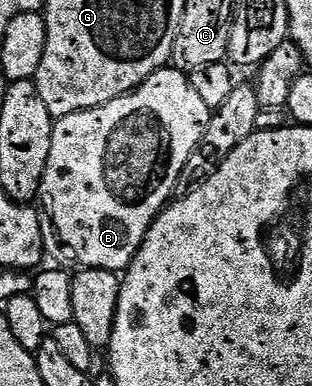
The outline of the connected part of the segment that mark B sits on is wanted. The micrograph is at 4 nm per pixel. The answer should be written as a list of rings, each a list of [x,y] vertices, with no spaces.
[[[173,66],[160,68],[154,72],[144,84],[140,84],[133,92],[126,92],[124,96],[119,96],[111,100],[108,104],[102,104],[96,108],[90,108],[84,112],[74,112],[68,116],[60,116],[54,121],[53,142],[49,146],[49,158],[45,166],[43,181],[39,187],[37,197],[38,203],[43,203],[41,207],[41,216],[48,225],[52,224],[55,228],[44,226],[41,230],[41,238],[44,242],[44,250],[48,257],[51,256],[56,265],[66,266],[71,270],[82,270],[84,268],[100,268],[109,270],[116,274],[122,274],[127,271],[127,267],[135,261],[137,250],[149,230],[149,226],[159,216],[159,213],[167,207],[169,201],[176,195],[175,187],[179,184],[179,179],[183,176],[183,171],[187,168],[187,163],[191,160],[191,155],[198,150],[199,144],[204,143],[207,135],[207,127],[211,121],[212,109],[201,102],[197,95],[197,90],[193,90],[190,79],[184,73],[178,72]]]

